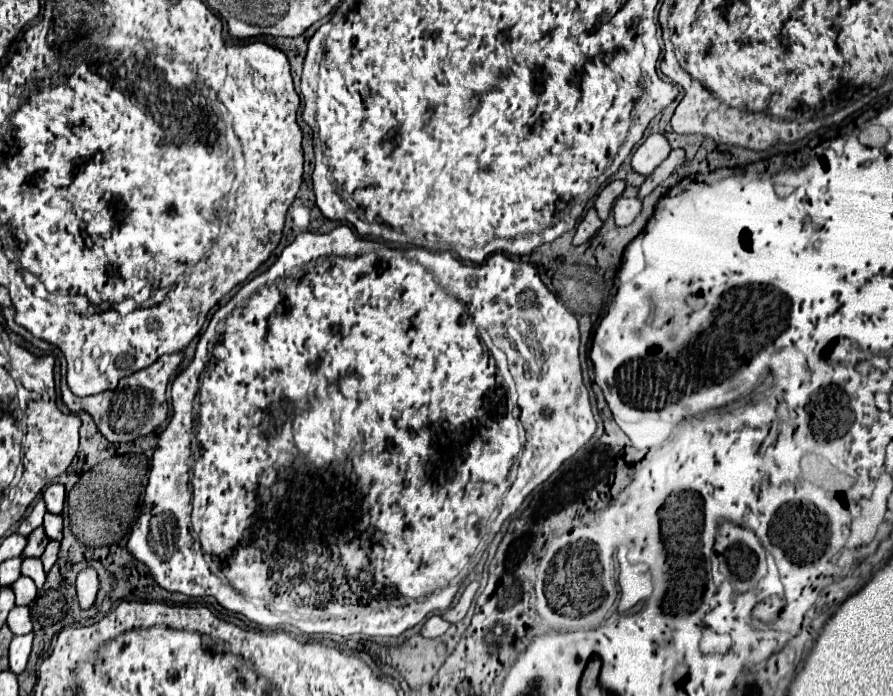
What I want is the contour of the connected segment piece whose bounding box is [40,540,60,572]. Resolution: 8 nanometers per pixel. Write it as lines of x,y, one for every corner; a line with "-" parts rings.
52,540
52,542
48,542
48,548
44,550
44,554
40,556
46,572
56,564
56,560
58,560
58,550
60,550
60,542
54,542
54,540

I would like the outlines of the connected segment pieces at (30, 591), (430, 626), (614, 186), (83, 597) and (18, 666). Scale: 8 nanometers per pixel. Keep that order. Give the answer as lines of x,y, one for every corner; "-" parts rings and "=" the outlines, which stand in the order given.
20,576
16,580
16,584
12,584
12,588
14,588
14,594
16,594
16,604
18,606
32,604
36,594
38,594
38,588
36,588
34,580
30,580
28,576
=
436,614
436,616
428,618
428,622
422,626
420,634
424,634
426,638
436,638
436,636
444,634
448,628
450,628
450,622
446,622
442,616
=
614,180
614,182
610,182
610,184
598,194
598,198
596,198
596,202
594,202
594,208
598,210
600,220
608,220
610,210
612,210
612,206
614,206
614,200
624,192
624,188
626,188
626,182
624,182
624,180
=
84,568
76,578
76,590
78,590
78,602
82,608
90,608
96,602
96,592
100,590
100,580
94,568
=
34,632
24,634
24,636
14,636
14,638
12,638
8,658
10,658
10,670
12,670
14,674
24,672
24,668
26,668
26,664
28,664
32,640
34,640

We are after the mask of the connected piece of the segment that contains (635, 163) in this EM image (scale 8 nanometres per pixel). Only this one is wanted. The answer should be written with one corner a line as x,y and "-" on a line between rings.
650,134
642,146
632,156
632,168
644,176
652,174
658,164
662,164
670,154
670,144
664,134

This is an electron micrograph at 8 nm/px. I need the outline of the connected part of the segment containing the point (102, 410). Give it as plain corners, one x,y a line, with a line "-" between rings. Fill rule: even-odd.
178,352
178,354
172,354
172,356
162,356
152,366
138,370
132,376
122,378
120,410
116,410
116,406
114,406
116,392
112,392
112,390
106,390
106,392
96,394
96,396
86,396
86,398
78,398
70,390
62,390
62,400
72,412
86,410
94,418
98,430
102,432
102,436
106,440
116,442
116,444
118,442
134,442
134,440
138,440
138,436
148,436
148,434
156,432
164,422
168,422
166,386
168,386
172,374
178,372
182,360
184,360
184,352
-
110,412
112,412
112,416
110,416

